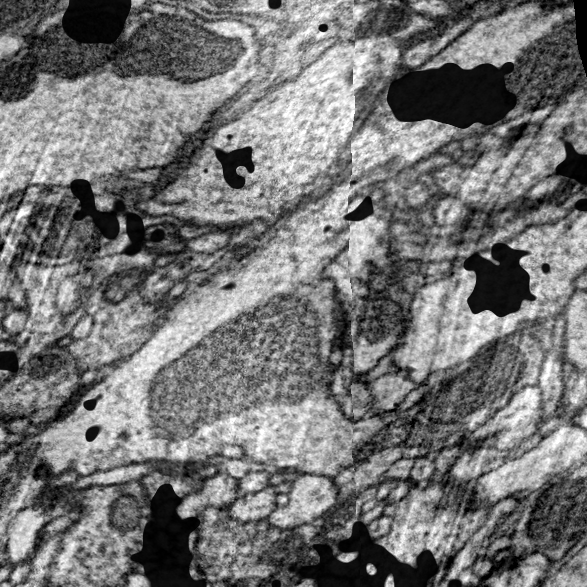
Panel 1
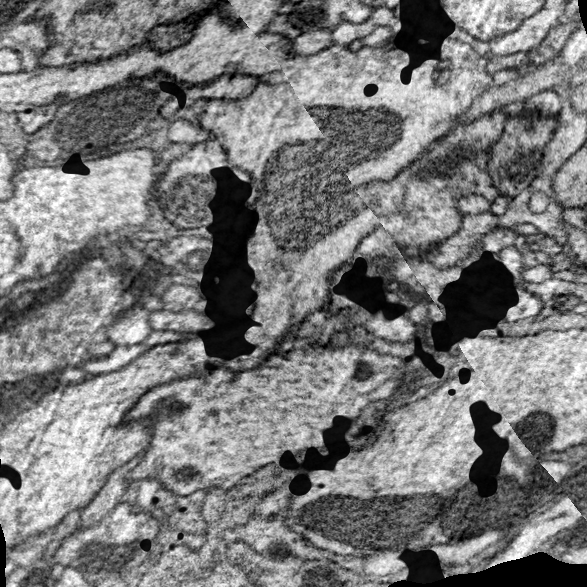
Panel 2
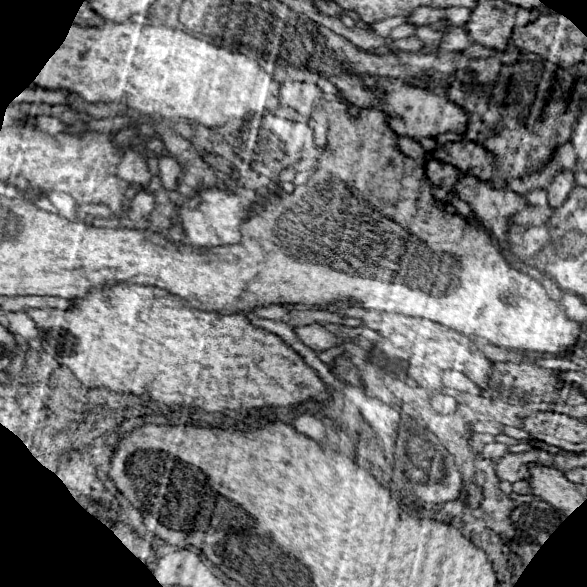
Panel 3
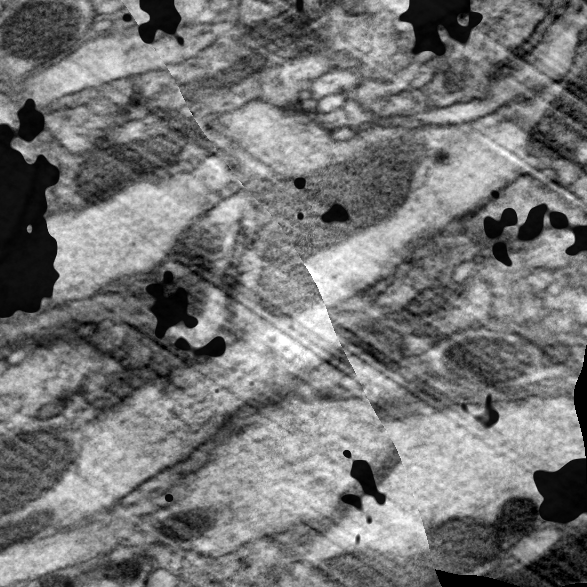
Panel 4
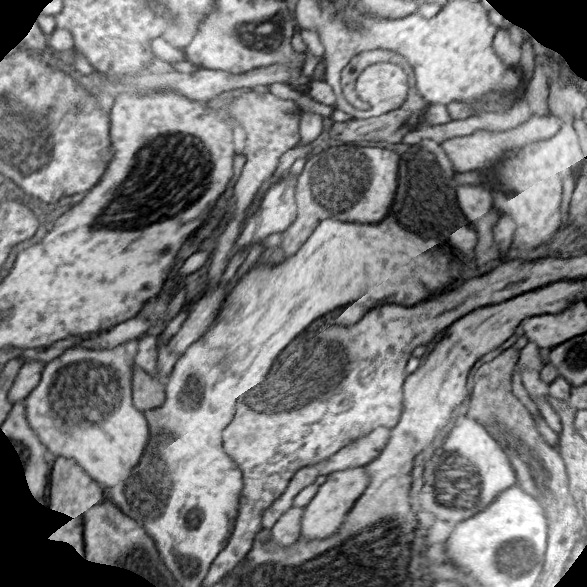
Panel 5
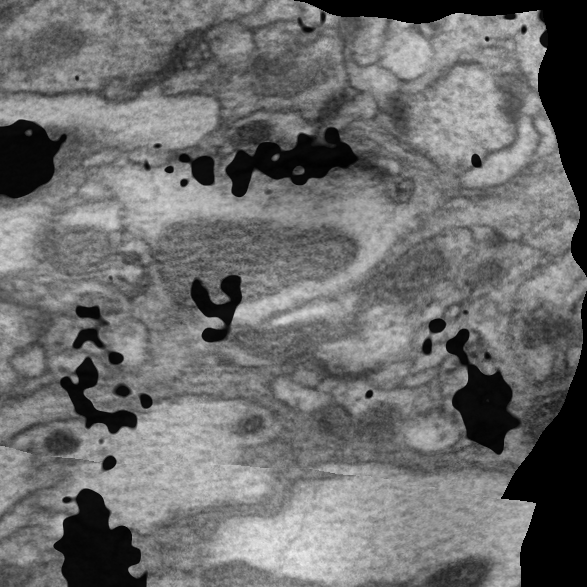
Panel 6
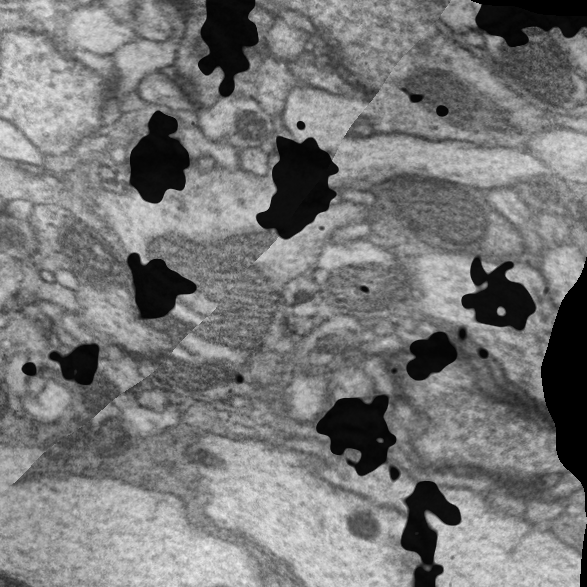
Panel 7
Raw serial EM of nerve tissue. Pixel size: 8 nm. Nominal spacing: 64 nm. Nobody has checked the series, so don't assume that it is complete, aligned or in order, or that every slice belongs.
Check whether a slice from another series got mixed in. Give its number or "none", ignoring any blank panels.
5

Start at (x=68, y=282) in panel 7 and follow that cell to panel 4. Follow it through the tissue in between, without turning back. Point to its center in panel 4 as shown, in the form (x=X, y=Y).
(x=464, y=270)

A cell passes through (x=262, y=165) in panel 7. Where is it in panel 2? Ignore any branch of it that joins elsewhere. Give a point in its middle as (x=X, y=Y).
(x=309, y=43)

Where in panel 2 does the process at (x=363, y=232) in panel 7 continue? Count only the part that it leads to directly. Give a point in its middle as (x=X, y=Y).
(x=183, y=133)

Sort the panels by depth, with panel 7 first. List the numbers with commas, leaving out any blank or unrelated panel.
7, 6, 2, 3, 1, 4

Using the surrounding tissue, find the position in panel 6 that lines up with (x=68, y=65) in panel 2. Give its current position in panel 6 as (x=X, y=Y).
(x=22, y=91)

